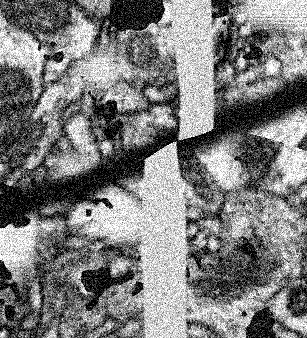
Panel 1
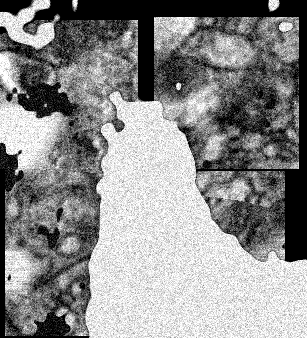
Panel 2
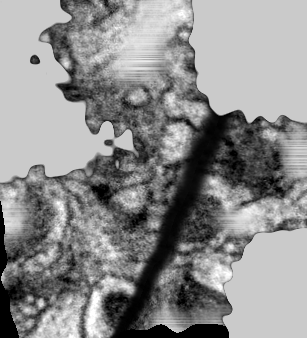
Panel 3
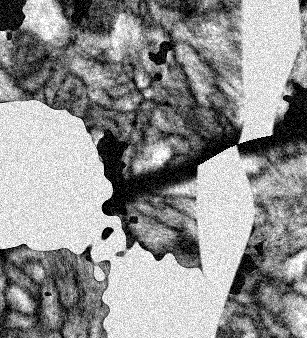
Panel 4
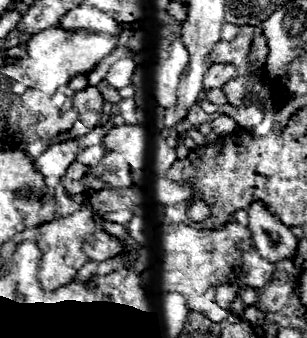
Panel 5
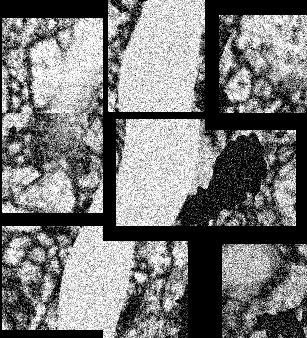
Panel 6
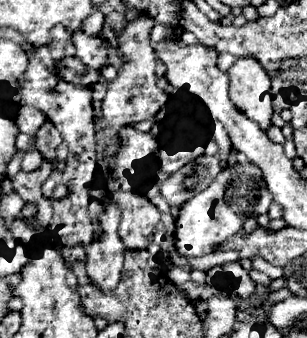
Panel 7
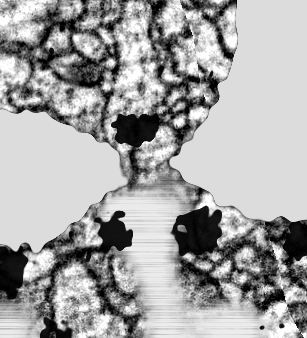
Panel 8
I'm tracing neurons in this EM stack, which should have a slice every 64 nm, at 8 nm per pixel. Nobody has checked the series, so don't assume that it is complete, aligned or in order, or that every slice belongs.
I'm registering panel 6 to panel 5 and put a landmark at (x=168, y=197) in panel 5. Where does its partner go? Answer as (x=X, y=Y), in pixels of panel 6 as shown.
(x=179, y=288)

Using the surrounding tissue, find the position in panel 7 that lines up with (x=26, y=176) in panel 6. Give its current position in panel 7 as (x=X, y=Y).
(x=257, y=237)

